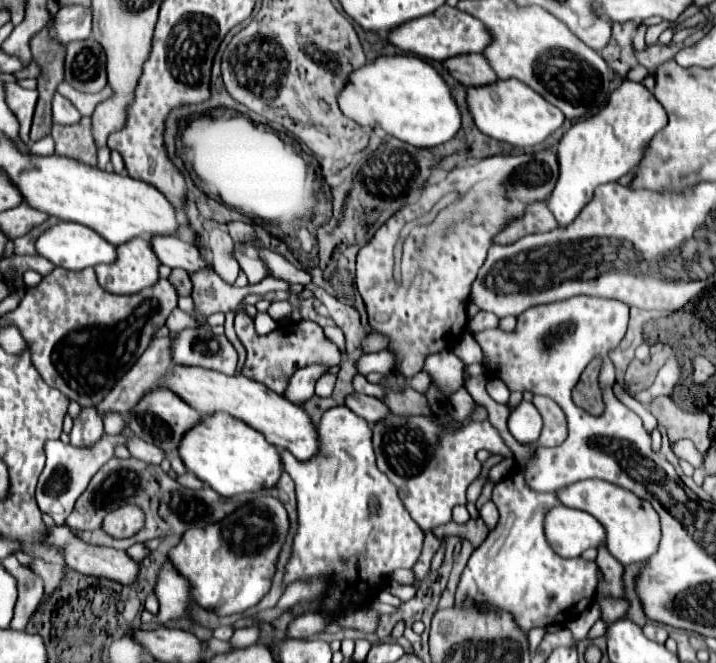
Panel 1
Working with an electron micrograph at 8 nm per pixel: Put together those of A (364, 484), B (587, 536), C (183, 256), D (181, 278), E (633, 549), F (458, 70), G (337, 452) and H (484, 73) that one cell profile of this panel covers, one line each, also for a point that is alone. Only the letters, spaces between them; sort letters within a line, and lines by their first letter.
A G
B
C
D
E
F H

